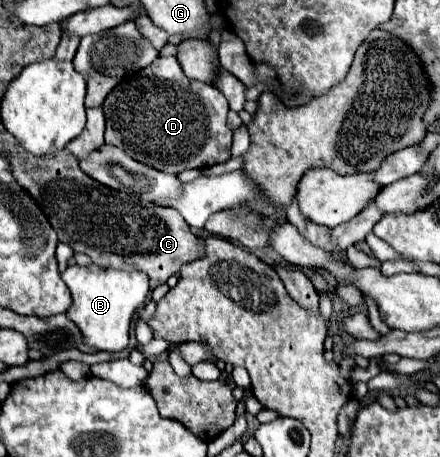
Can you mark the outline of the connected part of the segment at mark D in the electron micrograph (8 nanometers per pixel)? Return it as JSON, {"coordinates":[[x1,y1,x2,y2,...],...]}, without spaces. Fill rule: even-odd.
{"coordinates":[[175,56,157,58,151,66,121,80,105,98,103,110,105,110,105,120,107,120,105,142,123,148,137,162,153,166,161,172,179,174,187,168,209,168,213,164,227,162,231,158,229,148,231,148,233,132,227,126,229,104,225,96,209,84,189,80,183,74,181,64]]}

